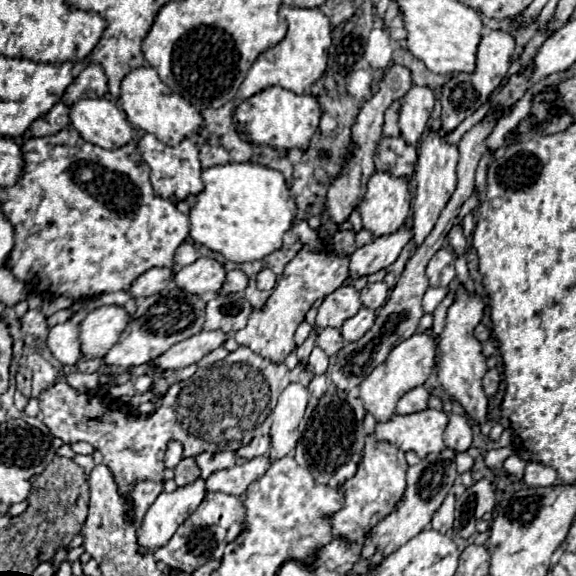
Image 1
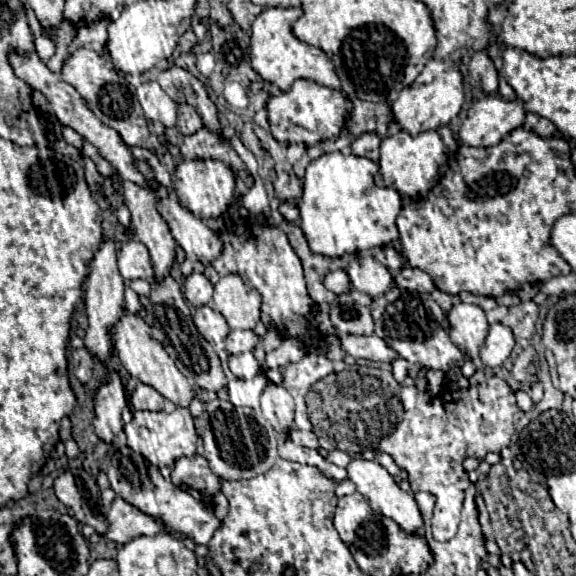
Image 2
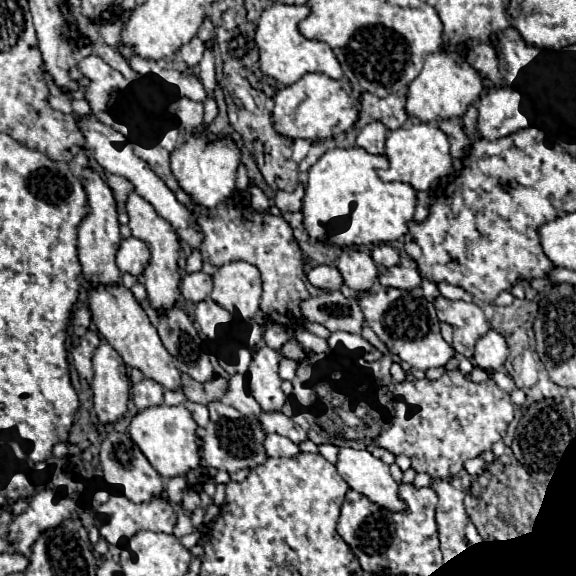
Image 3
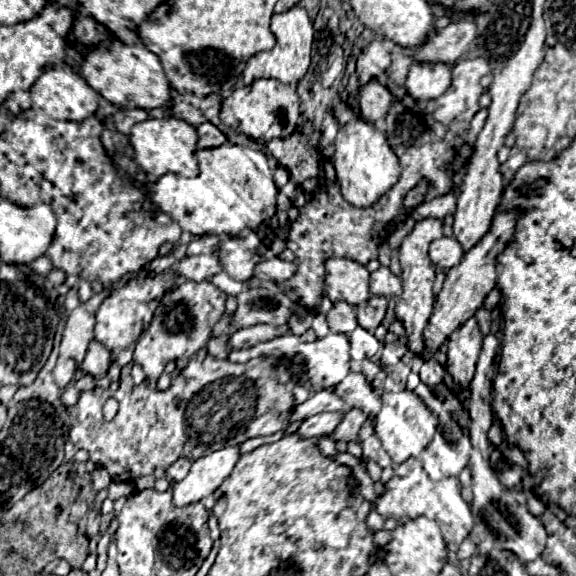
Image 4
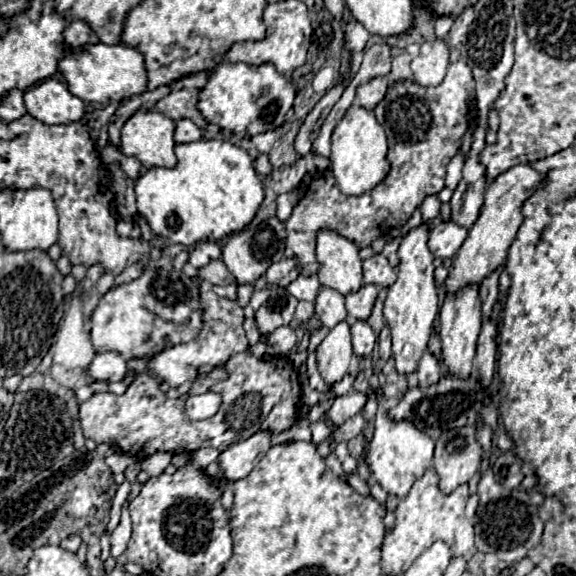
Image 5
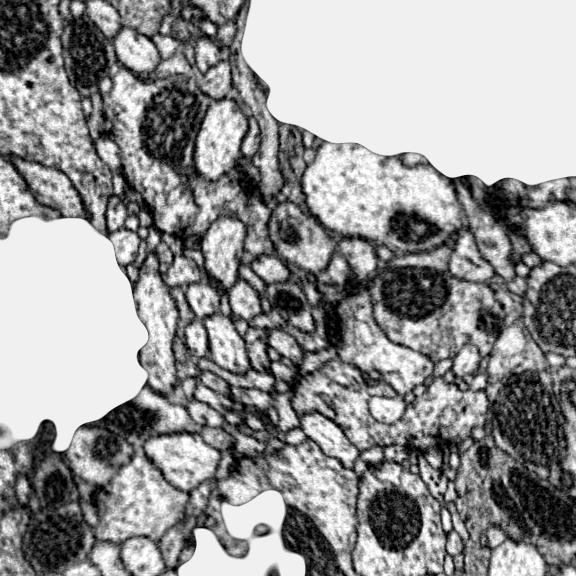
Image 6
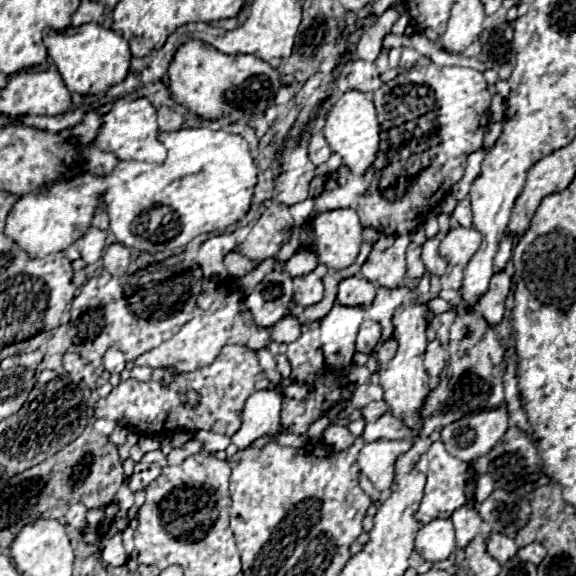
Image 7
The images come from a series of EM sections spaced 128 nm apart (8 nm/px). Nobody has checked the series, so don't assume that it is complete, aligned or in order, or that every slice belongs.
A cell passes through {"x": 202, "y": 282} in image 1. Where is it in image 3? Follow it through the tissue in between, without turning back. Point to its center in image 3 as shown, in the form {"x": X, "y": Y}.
{"x": 360, "y": 272}

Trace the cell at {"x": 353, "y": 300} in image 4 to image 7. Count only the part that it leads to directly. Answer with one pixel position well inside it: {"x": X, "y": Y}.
{"x": 338, "y": 233}

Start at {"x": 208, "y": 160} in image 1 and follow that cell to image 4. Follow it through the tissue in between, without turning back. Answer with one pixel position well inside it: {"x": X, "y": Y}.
{"x": 209, "y": 136}

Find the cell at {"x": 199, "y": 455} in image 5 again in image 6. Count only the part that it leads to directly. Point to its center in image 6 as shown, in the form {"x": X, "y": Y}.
{"x": 374, "y": 456}

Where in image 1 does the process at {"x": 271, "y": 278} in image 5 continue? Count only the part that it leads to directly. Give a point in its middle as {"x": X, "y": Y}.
{"x": 235, "y": 281}

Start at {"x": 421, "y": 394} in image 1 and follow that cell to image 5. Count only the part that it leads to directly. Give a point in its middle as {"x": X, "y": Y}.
{"x": 428, "y": 373}

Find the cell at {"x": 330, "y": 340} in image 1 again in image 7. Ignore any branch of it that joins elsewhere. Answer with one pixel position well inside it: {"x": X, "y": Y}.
{"x": 308, "y": 290}

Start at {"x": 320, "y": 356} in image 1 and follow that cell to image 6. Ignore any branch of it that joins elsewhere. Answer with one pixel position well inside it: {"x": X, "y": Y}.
{"x": 196, "y": 335}

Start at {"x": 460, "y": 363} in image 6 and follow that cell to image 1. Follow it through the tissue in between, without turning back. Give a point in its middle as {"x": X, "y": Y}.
{"x": 62, "y": 341}

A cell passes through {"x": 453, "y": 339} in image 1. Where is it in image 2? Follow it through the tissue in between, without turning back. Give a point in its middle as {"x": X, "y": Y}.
{"x": 105, "y": 289}

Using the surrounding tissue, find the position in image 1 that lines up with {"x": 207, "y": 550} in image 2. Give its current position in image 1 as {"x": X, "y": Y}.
{"x": 374, "y": 550}

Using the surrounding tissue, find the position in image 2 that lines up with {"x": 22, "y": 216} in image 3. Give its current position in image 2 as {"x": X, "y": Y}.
{"x": 22, "y": 216}

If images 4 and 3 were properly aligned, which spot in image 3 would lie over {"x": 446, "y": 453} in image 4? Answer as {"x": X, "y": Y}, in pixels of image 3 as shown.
{"x": 126, "y": 462}

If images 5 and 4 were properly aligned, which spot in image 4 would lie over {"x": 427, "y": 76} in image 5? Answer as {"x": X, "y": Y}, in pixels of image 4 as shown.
{"x": 432, "y": 74}

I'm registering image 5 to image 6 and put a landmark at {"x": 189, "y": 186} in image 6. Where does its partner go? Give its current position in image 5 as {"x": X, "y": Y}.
{"x": 379, "y": 184}

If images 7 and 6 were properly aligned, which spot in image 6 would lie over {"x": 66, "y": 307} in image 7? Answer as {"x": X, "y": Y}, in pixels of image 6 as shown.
{"x": 517, "y": 304}

